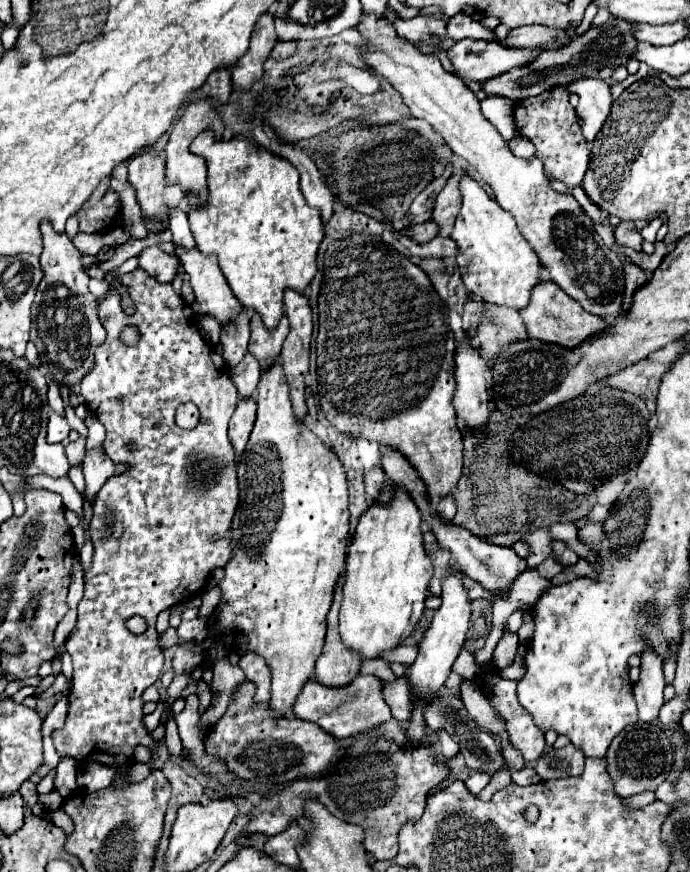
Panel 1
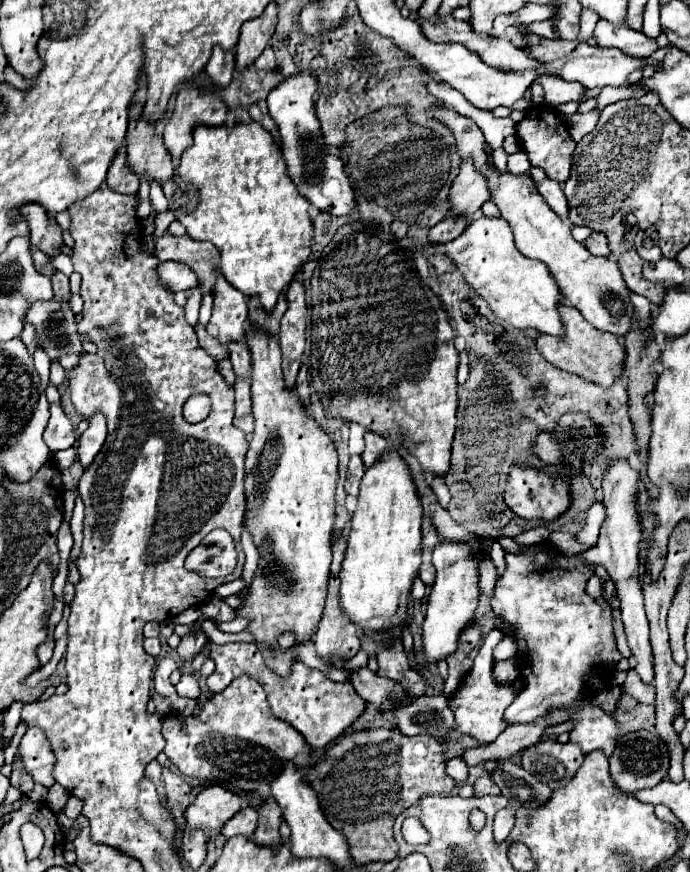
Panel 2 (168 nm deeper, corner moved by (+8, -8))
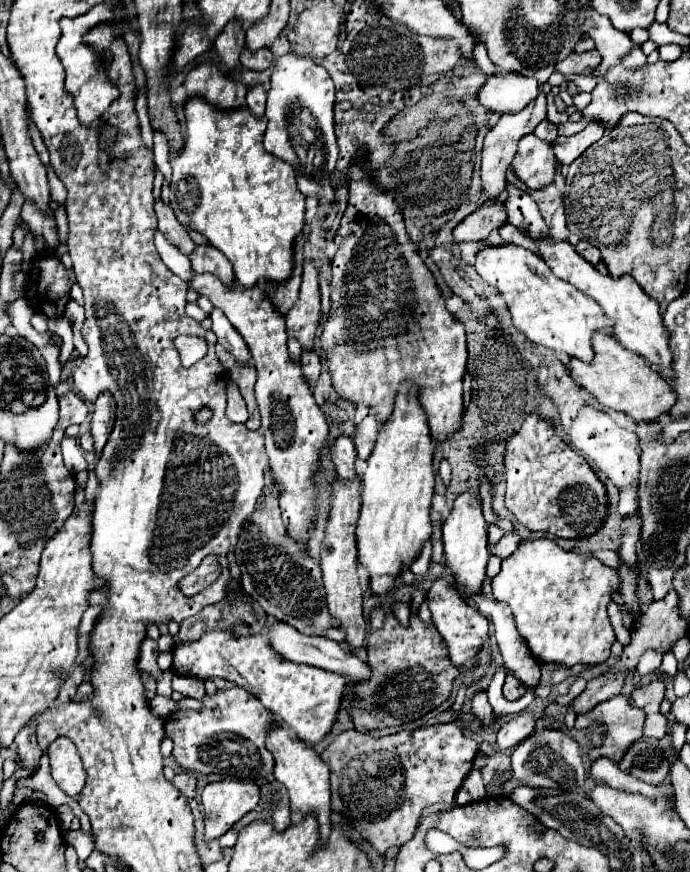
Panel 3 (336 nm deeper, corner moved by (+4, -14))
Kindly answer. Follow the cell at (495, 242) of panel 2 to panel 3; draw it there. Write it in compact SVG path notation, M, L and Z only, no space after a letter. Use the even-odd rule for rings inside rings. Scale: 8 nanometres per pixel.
M505 244L485 248L477 254L475 268L487 284L499 288L501 296L507 300L515 326L535 344L547 346L551 350L563 350L571 358L591 362L593 334L595 332L611 334L613 330L613 322L605 318L603 310L597 306L593 298L585 296L569 282L557 278L537 254L521 246Z

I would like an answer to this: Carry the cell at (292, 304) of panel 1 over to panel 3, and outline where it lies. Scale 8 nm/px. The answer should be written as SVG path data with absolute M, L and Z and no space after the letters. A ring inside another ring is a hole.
M305 258L303 266L303 284L301 294L295 306L291 306L287 320L287 336L289 336L289 354L293 360L301 358L303 350L313 348L313 338L317 330L317 322L323 318L321 312L321 290L319 290L319 272L315 268L313 258Z

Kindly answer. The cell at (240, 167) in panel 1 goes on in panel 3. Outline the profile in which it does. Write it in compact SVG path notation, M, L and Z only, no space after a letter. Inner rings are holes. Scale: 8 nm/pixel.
M191 98L191 102L187 102L185 110L185 146L181 152L171 152L171 166L173 166L173 180L171 180L171 208L175 210L177 220L187 226L189 230L197 230L201 232L211 246L215 246L217 250L221 250L229 262L233 264L235 270L235 278L241 286L251 288L257 280L267 278L273 282L285 282L291 276L291 252L293 252L293 240L303 232L305 226L305 196L299 192L297 182L295 182L295 168L289 162L283 162L281 158L265 152L263 148L263 134L265 134L265 126L267 126L267 118L261 116L253 116L247 108L241 110L227 110L227 114L223 114L223 110L215 110L215 106L207 106L207 102L203 102L201 98Z

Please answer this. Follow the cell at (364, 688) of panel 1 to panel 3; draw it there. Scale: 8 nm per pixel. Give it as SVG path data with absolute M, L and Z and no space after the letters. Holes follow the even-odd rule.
M229 630L205 632L195 642L177 642L173 646L173 672L189 678L223 678L249 690L261 704L277 716L297 738L315 746L331 730L339 712L345 680L307 664L295 664L277 654L263 634L233 636Z

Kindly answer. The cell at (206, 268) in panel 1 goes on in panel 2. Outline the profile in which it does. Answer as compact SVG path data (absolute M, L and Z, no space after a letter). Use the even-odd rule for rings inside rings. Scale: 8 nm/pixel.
M163 234L155 244L155 256L159 260L177 260L187 264L197 274L197 288L201 292L211 292L219 272L219 252L211 242L197 242L189 236L169 236Z

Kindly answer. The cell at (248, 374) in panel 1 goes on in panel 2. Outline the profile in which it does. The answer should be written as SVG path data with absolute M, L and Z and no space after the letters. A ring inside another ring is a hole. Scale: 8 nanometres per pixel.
M233 342L229 346L229 360L233 364L237 378L249 378L249 374L251 374L251 354L249 354L249 348L245 344Z

